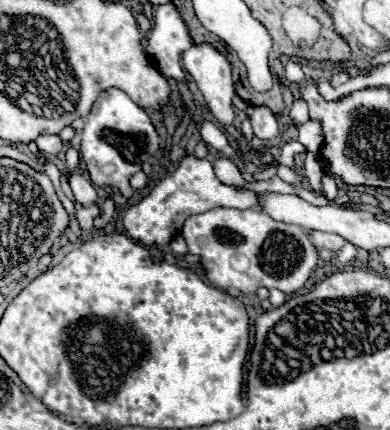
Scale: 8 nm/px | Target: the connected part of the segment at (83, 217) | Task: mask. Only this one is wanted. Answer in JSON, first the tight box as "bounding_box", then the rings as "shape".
{"bounding_box":[76,205,100,231],"shape":[[[88,205],[88,207],[80,207],[76,211],[76,221],[84,231],[92,231],[94,229],[94,219],[100,215],[100,207],[98,205]]]}

